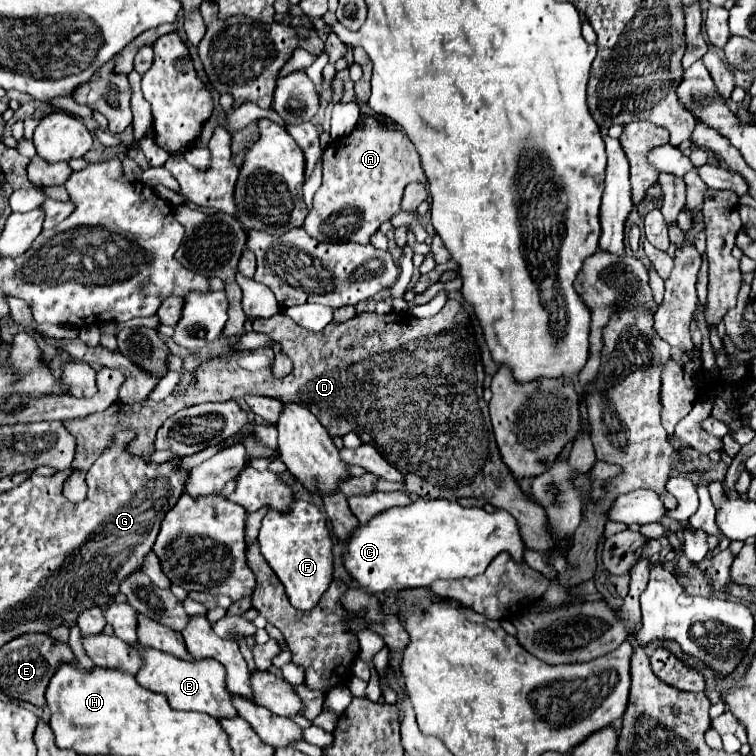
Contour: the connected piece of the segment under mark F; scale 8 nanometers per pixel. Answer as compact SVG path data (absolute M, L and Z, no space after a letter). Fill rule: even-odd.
M296 499L292 503L292 511L280 513L270 509L262 519L262 527L258 533L258 543L264 559L274 569L276 577L286 589L290 603L298 611L310 611L318 605L320 597L332 583L334 573L334 557L332 557L332 539L326 521L326 513L314 507L308 501Z

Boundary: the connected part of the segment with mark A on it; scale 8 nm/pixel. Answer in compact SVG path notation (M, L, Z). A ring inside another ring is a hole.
M364 117L364 127L354 129L348 137L332 141L324 151L324 177L322 185L314 195L314 205L304 221L304 229L310 237L326 243L368 243L370 235L378 231L380 223L400 213L400 203L404 195L404 187L412 181L426 183L426 175L420 167L420 157L414 145L402 131L392 131L386 125L378 123L374 117Z

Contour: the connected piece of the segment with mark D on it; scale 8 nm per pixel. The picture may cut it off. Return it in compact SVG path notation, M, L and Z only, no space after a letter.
M448 301L444 309L430 319L418 319L410 313L360 313L340 325L330 323L320 333L298 327L284 313L270 319L256 319L252 327L256 333L264 333L274 343L280 343L282 351L294 361L294 371L288 377L272 377L266 363L274 357L270 347L244 353L222 353L194 371L194 385L186 391L168 395L164 401L144 399L132 405L114 403L102 413L62 421L76 439L74 471L64 483L64 495L70 501L82 501L86 497L88 485L84 475L104 451L116 429L134 427L138 437L132 441L132 453L150 463L156 431L176 411L208 401L266 395L284 405L304 405L332 437L354 431L362 443L378 447L380 455L402 473L404 485L412 495L452 501L460 497L480 497L496 509L508 511L518 521L520 535L528 549L550 557L554 547L558 547L550 533L546 511L518 487L512 471L500 457L488 405L482 397L484 367L480 349L474 339L470 313L466 313L458 301Z

